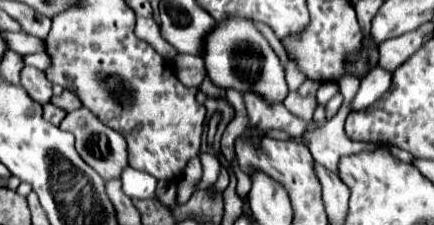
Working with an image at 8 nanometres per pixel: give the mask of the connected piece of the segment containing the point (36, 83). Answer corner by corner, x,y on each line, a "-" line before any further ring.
24,67
20,71
20,85
24,91
40,105
50,103
52,99
52,85
46,81
46,75
36,67

